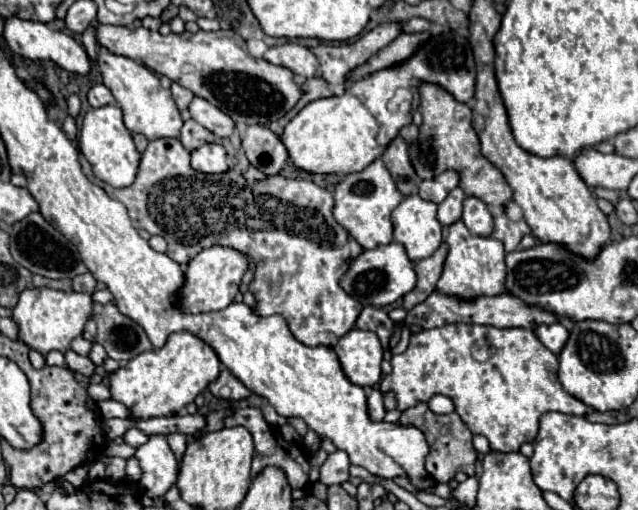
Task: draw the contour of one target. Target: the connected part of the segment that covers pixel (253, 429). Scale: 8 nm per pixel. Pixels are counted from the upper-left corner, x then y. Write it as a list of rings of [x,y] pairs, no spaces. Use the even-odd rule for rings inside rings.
[[[246,407],[246,409],[228,409],[228,411],[218,411],[218,413],[212,413],[206,417],[208,421],[208,427],[206,431],[218,431],[222,427],[234,427],[234,425],[244,425],[252,437],[254,437],[254,447],[256,447],[256,453],[254,453],[254,461],[252,461],[252,477],[256,477],[266,465],[276,465],[280,467],[286,477],[288,477],[288,483],[292,485],[292,489],[304,489],[308,485],[308,473],[310,473],[310,463],[308,463],[308,455],[304,453],[306,449],[298,443],[288,443],[284,441],[284,437],[280,435],[280,431],[272,425],[266,423],[266,419],[262,417],[262,411],[256,409],[256,407]]]

